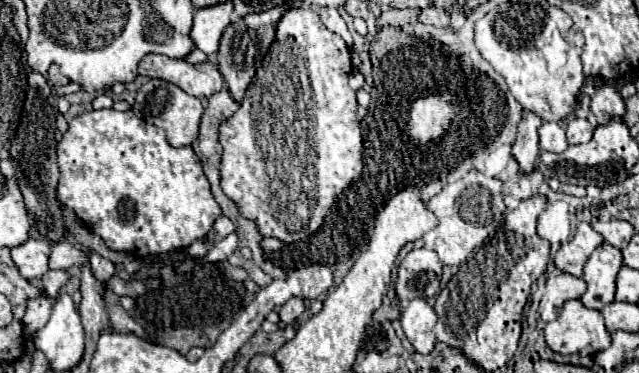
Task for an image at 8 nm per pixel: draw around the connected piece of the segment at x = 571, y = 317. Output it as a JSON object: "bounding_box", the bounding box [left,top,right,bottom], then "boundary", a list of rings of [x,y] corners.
{"bounding_box":[546,298,610,354],"boundary":[[[578,298],[568,300],[554,322],[546,324],[546,344],[560,354],[596,354],[610,346],[610,332],[604,326],[604,318],[598,310],[586,308]]]}

